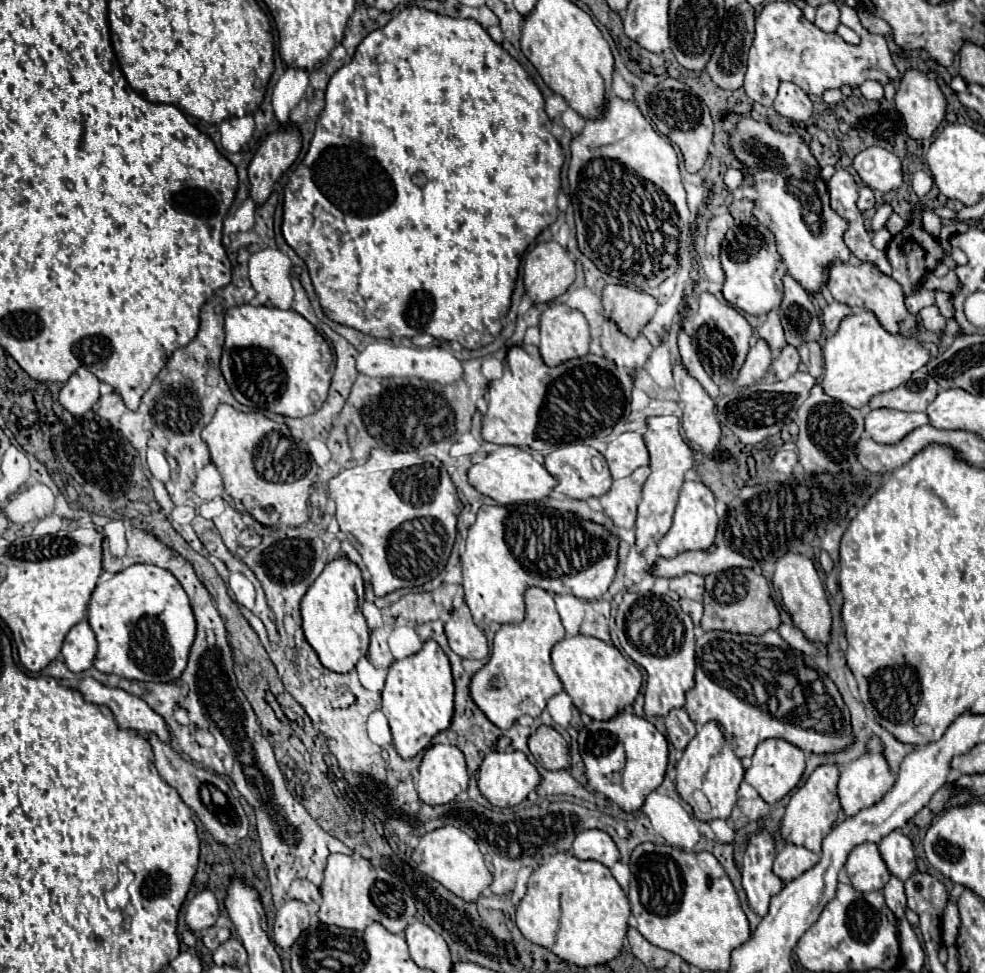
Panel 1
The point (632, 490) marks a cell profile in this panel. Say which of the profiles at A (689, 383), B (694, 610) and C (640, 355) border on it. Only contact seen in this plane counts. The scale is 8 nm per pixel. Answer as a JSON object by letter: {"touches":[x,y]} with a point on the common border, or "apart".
{"A":"apart","B":"apart","C":"apart"}

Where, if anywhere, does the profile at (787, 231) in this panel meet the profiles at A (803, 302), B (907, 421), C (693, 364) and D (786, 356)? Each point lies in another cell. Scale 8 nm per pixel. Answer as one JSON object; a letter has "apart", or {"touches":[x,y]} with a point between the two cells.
{"A":{"touches":[799,283]},"B":"apart","C":"apart","D":"apart"}

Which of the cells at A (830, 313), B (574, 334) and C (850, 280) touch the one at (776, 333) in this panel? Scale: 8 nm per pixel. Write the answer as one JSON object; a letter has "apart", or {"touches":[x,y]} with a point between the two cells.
{"A":"apart","B":"apart","C":"apart"}

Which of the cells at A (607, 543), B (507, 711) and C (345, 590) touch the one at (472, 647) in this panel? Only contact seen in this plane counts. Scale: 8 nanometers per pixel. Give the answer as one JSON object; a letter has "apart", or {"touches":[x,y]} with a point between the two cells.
{"A":{"touches":[472,617]},"B":{"touches":[489,648]},"C":"apart"}

